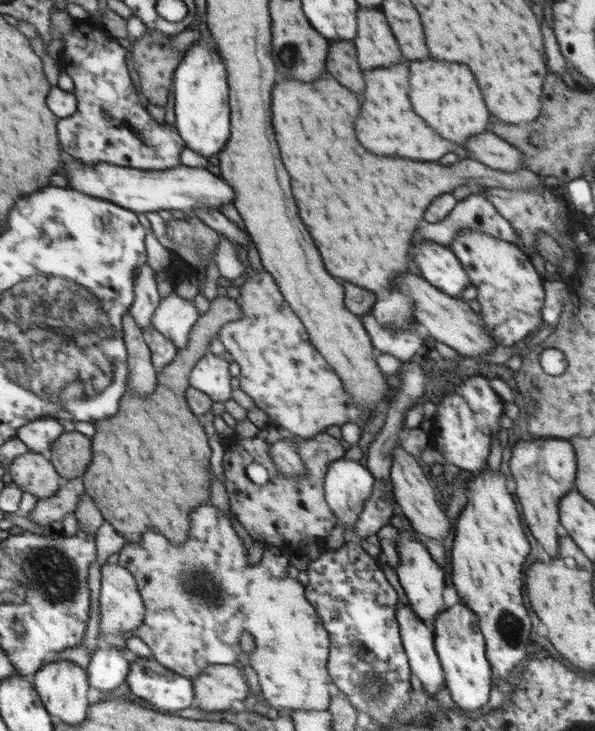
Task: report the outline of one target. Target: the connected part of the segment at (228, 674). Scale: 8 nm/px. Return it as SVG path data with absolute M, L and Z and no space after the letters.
M209 665L193 678L196 699L203 712L227 710L233 700L247 696L247 684L233 665Z

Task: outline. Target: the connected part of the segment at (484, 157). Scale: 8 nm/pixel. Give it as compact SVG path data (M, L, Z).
M483 131L464 142L467 158L487 166L491 170L513 172L525 170L524 156L496 134Z

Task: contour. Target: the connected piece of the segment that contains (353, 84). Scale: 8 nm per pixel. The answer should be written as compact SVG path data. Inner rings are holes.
M337 40L329 44L329 56L325 70L329 74L337 74L337 80L345 82L349 90L357 90L357 94L364 93L364 80L361 80L361 74L355 62L355 50L351 42Z

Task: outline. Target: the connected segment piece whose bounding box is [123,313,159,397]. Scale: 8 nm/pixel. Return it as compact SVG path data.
M127 313L124 316L124 337L128 347L128 365L130 380L128 386L137 390L137 394L148 397L158 387L158 370L154 367L152 350L148 345L148 336L142 326Z

